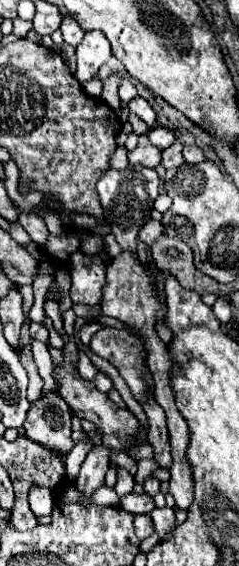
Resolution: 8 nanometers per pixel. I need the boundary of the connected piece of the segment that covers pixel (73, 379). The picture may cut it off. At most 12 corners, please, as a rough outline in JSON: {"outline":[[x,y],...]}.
{"outline":[[75,342],[53,364],[57,390],[79,418],[125,450],[137,442],[137,418],[77,372]]}

